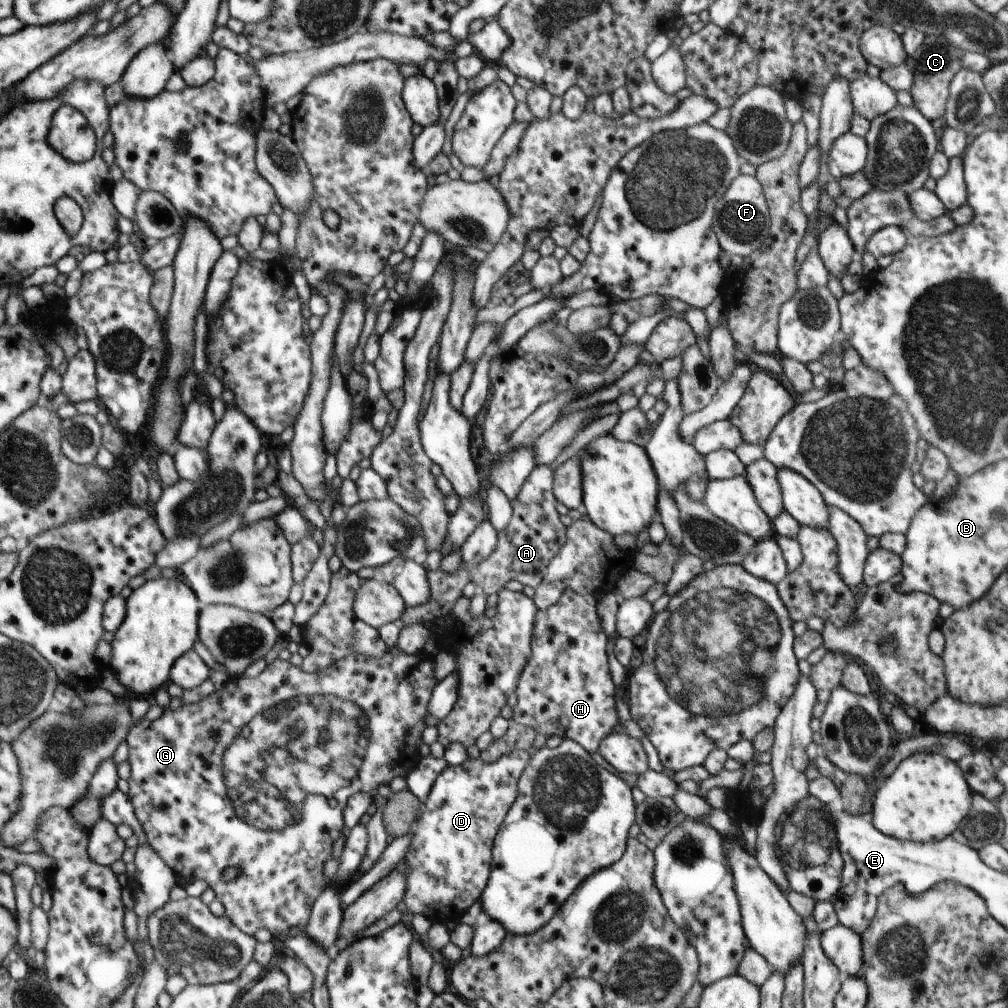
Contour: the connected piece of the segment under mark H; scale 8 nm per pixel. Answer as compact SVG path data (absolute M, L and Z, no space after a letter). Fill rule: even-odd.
M566 589L556 604L546 610L537 610L531 655L517 684L518 702L512 713L512 722L533 728L546 737L557 734L563 739L572 739L591 754L598 752L602 739L612 733L612 728L619 722L614 699L617 688L610 675L606 654L607 637L596 609L596 600L592 594L581 595Z

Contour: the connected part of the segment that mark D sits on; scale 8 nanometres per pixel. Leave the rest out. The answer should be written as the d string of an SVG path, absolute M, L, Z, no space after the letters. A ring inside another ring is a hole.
M514 749L491 763L485 763L480 757L468 758L460 765L448 765L438 775L415 824L413 839L403 862L407 880L403 900L410 912L424 914L432 923L460 923L461 916L479 900L489 879L496 832L516 800L517 784L530 757L528 751Z

